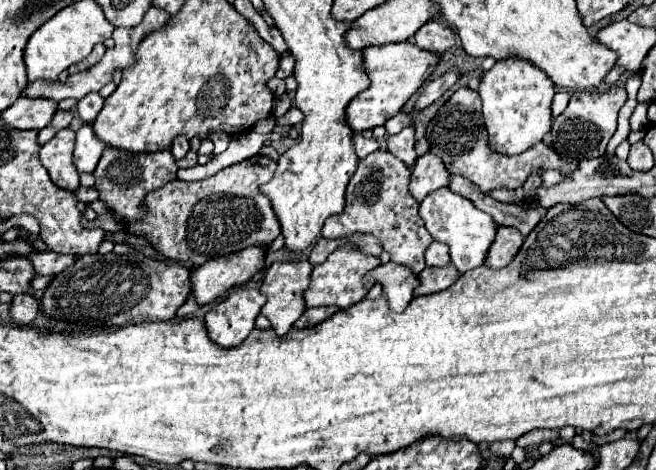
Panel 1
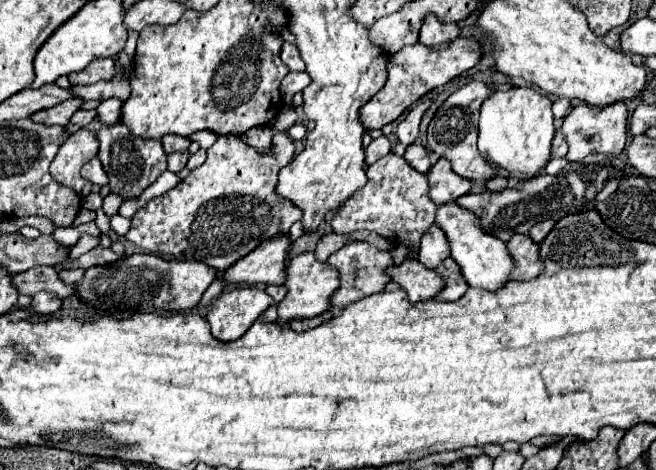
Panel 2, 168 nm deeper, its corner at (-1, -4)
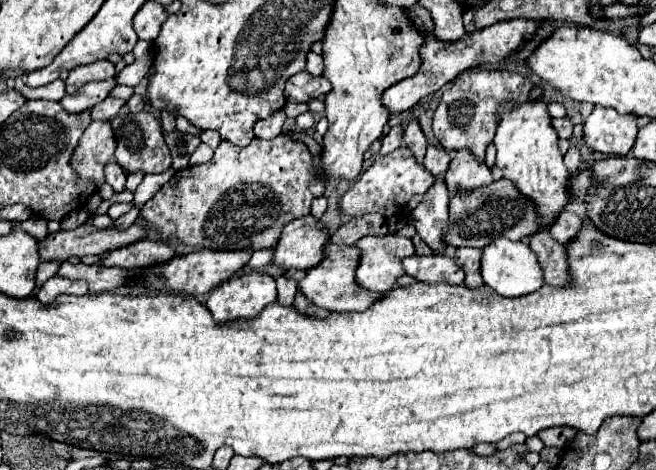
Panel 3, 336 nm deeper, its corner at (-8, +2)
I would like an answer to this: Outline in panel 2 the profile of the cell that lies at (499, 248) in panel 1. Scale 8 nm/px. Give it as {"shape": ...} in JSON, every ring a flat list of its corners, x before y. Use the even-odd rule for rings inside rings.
{"shape":[[524,234,512,236,512,240,508,242,508,250,516,264,516,270,512,272,512,280,528,282,542,274,544,264,540,260,540,246,532,242,530,236]]}

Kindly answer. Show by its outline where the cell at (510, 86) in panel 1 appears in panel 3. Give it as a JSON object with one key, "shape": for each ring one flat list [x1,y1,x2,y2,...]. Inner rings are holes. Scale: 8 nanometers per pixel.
{"shape":[[527,100,523,104,507,102,497,108,495,116,497,116,497,134,493,140,497,148,495,164,501,168,503,178,513,180,515,186,537,204,541,226,549,226,567,204,565,186,569,172,563,164,563,154,557,148,559,136,551,126,547,102,543,100]]}

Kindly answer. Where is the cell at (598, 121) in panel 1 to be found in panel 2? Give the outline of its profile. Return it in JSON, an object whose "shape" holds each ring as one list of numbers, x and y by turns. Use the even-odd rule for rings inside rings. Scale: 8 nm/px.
{"shape":[[624,102,620,104,612,104,608,108,592,108,592,106,586,106,586,104,580,104,576,108,572,108,572,112,564,118,564,124,562,124,562,132,568,140,568,154,566,158,570,162,578,162,594,152,600,152,600,154,620,154,626,146,626,138,628,138,628,110,624,106]]}

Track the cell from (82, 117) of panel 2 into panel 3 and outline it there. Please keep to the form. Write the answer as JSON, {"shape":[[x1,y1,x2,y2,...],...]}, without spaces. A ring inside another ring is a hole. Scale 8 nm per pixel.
{"shape":[[105,98,103,102,99,102,97,106,91,108,91,118,93,120,111,120,113,116,117,116,117,112,123,108,125,100,115,100,115,98]]}

